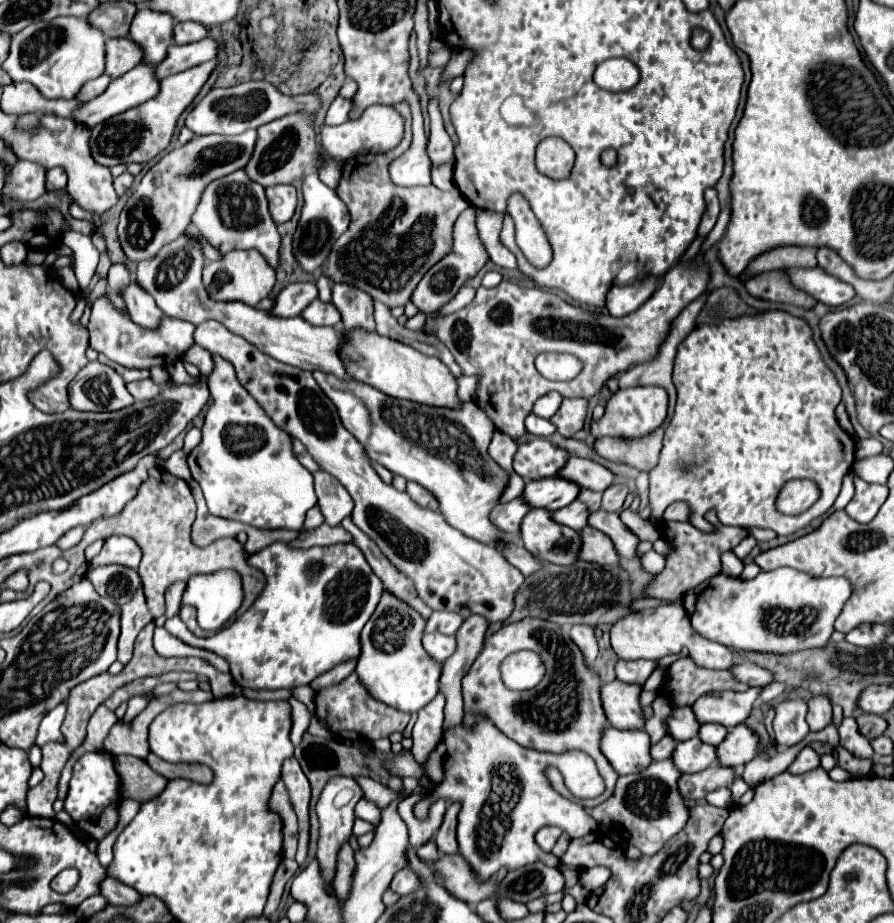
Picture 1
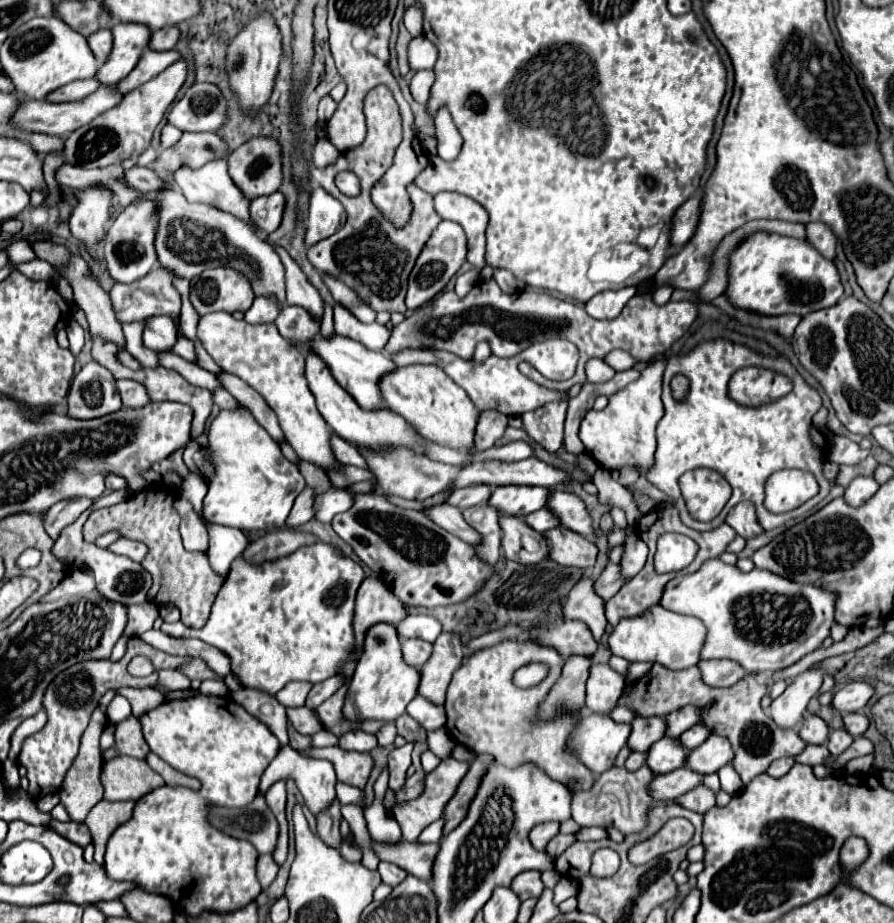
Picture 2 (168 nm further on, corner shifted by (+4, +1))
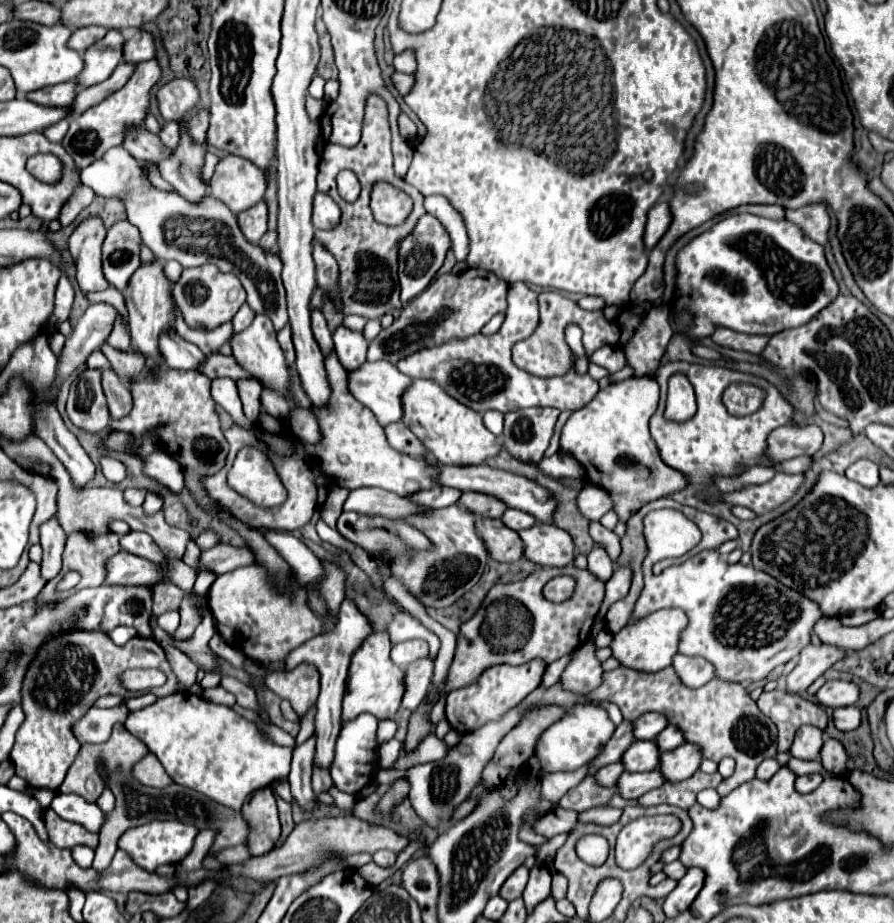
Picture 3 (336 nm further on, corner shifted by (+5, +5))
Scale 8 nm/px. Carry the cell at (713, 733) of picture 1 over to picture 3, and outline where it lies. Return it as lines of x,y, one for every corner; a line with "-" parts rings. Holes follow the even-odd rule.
672,725
664,727
664,731
660,731
656,735
656,745
660,747
660,751
672,751
674,747
678,747
682,743
684,743
684,739
680,735
680,729
672,727

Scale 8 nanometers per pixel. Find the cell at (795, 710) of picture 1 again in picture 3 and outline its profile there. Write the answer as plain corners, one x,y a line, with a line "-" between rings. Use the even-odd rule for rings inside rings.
826,643
806,645
798,657
798,665
786,677
786,691
788,693
806,691
828,667
832,667
836,661
844,659
846,655
848,651
836,645
826,645

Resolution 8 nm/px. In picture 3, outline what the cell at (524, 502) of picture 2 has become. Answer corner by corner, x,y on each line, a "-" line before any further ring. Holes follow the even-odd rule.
462,493
458,499
458,505
468,509
470,513
478,517
490,517
490,519
500,519
502,511
506,509
504,503
500,503
496,497
490,495
480,495
480,493

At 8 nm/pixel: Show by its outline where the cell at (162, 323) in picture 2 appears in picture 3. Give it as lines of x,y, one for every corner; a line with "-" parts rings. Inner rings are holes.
178,333
164,335
164,339
160,339
160,351
164,355
164,363
178,371
200,371
204,361
204,353
196,345
180,339

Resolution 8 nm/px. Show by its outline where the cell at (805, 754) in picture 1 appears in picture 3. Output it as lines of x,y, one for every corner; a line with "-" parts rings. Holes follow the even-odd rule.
766,759
766,761
762,761
762,763
758,765
758,769
756,769
756,779
768,781
778,769
780,769
780,765
778,765
776,759

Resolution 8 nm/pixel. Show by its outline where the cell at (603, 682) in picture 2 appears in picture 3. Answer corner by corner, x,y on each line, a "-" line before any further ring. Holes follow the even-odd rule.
588,639
582,647
578,647
570,655
570,663
560,675
560,685
566,691
572,691
576,695
584,695
600,685
602,679
602,667
600,661
594,657
594,641

